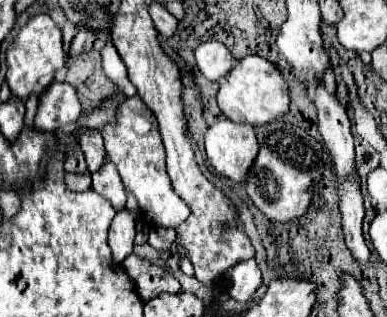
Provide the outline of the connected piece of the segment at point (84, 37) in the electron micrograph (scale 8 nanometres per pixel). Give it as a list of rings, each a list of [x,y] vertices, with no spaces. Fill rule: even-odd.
[[[82,28],[76,38],[72,40],[72,50],[74,52],[82,52],[82,50],[90,50],[92,44],[96,40],[96,34],[94,32],[88,32],[88,28]]]

